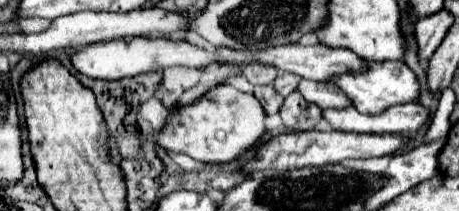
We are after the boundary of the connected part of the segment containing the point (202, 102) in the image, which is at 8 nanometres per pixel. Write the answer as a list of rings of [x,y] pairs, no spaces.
[[[227,83],[209,89],[201,99],[181,107],[169,107],[165,125],[157,133],[163,149],[185,153],[203,163],[227,163],[247,151],[265,133],[265,111],[251,93],[243,93]]]

